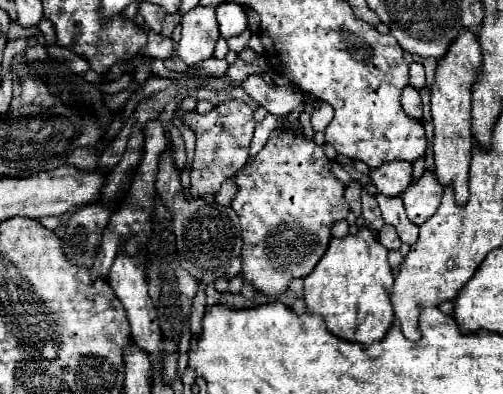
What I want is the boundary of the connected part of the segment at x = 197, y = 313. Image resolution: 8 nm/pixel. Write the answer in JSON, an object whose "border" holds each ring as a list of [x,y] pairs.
{"border":[[[197,282],[197,294],[193,298],[193,304],[191,304],[191,334],[195,334],[199,330],[199,320],[203,318],[203,308],[205,308],[205,284],[203,282]]]}

